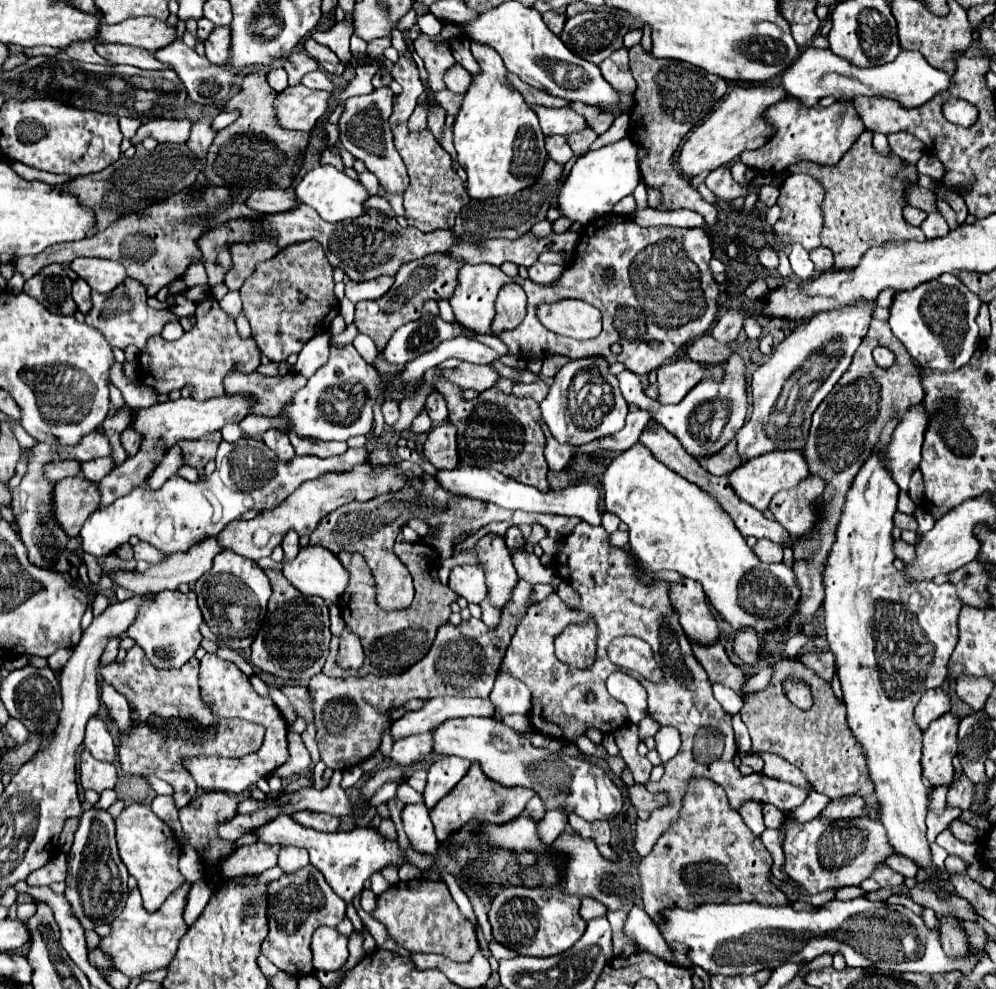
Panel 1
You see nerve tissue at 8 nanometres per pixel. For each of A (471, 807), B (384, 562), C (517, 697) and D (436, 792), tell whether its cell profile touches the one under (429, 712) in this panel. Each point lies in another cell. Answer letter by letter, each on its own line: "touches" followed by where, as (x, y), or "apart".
A: apart
B: apart
C: touches (494, 705)
D: apart

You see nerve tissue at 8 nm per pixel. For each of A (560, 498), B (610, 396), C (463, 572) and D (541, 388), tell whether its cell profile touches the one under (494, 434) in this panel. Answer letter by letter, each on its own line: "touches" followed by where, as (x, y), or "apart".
A: touches (485, 468)
B: touches (540, 411)
C: apart
D: touches (526, 397)

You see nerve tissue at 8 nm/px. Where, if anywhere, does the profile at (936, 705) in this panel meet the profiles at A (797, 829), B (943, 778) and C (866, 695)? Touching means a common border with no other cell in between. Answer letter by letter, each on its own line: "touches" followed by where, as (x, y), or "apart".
A: apart
B: touches (935, 719)
C: touches (915, 707)

